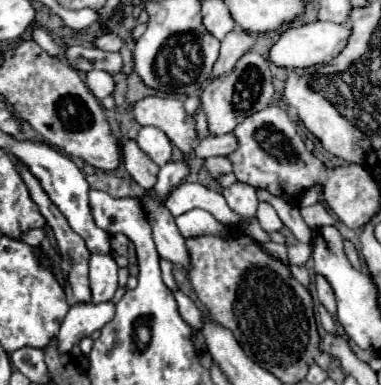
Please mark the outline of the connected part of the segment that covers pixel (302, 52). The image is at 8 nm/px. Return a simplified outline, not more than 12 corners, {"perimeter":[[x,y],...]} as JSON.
{"perimeter":[[350,25],[288,27],[270,49],[290,69],[332,61]]}

